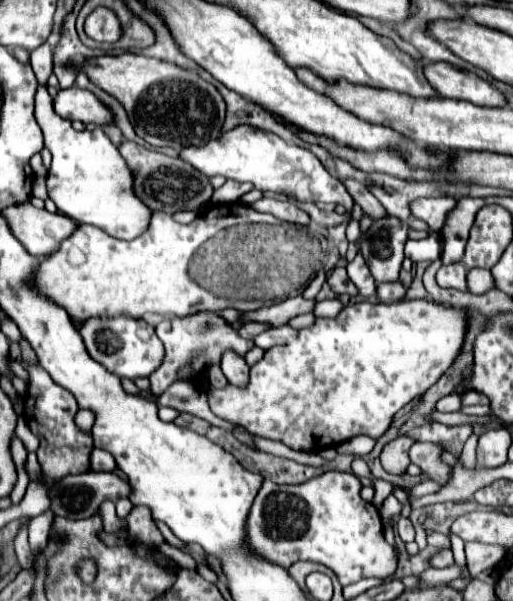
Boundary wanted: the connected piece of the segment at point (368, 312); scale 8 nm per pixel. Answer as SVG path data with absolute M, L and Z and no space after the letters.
M415 299L415 301L399 301L399 303L369 303L369 301L359 301L355 305L347 305L335 319L317 319L315 325L299 329L299 337L295 341L291 341L289 345L283 347L273 347L269 351L265 351L265 357L255 363L251 367L251 379L247 387L231 387L227 385L225 389L211 389L209 391L209 407L211 411L231 423L237 423L241 427L247 427L249 433L259 435L259 437L267 437L267 439L275 439L275 441L283 441L285 445L293 447L293 449L323 449L323 447L335 447L339 443L345 443L357 435L367 435L367 437L381 437L393 415L407 405L411 399L421 397L433 383L437 383L437 379L455 363L455 359L459 357L461 349L463 349L463 341L467 335L467 311L459 309L459 307L449 307L449 305L441 305L435 301L427 301L427 299Z

